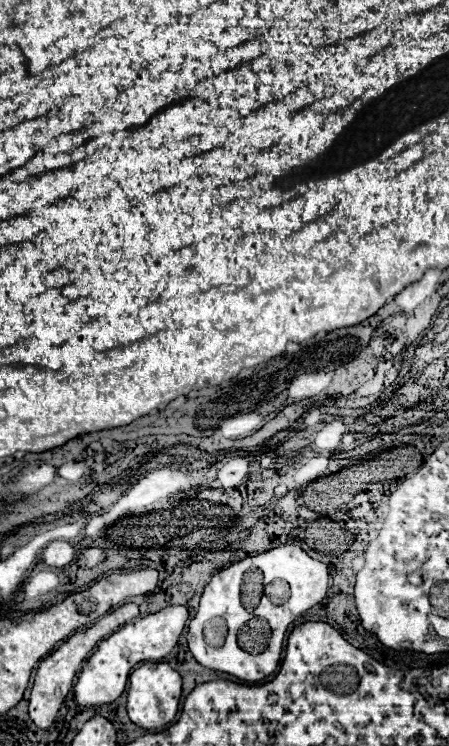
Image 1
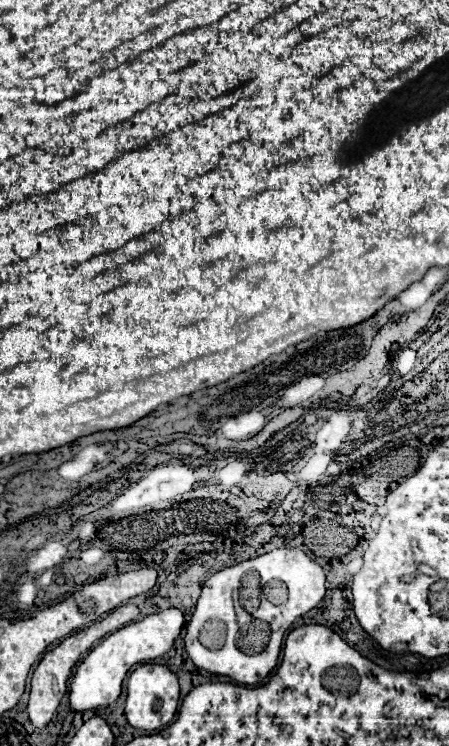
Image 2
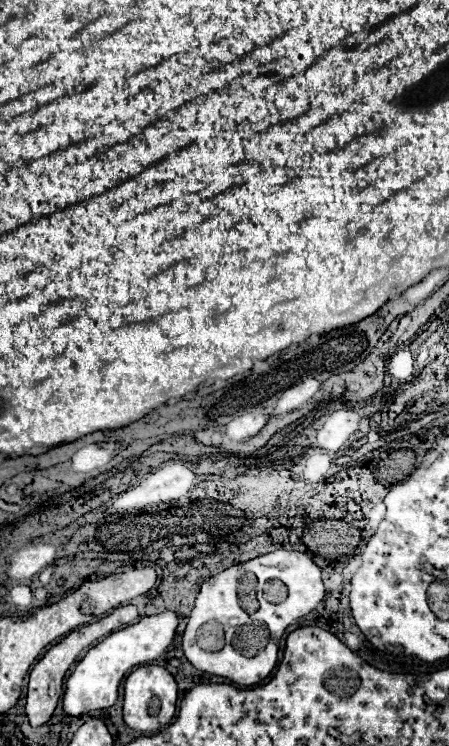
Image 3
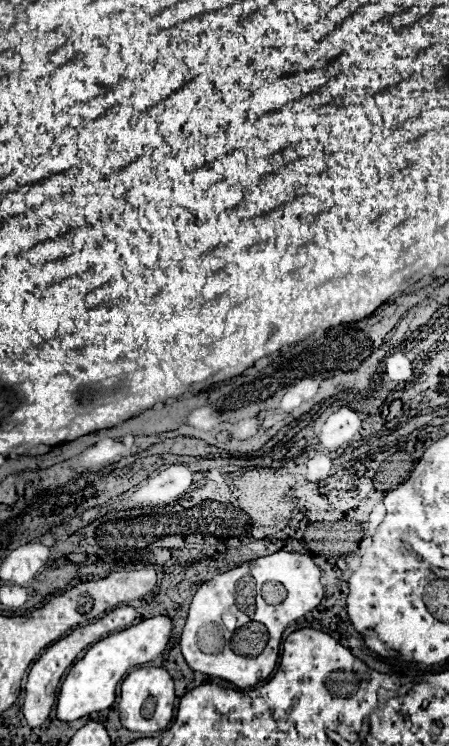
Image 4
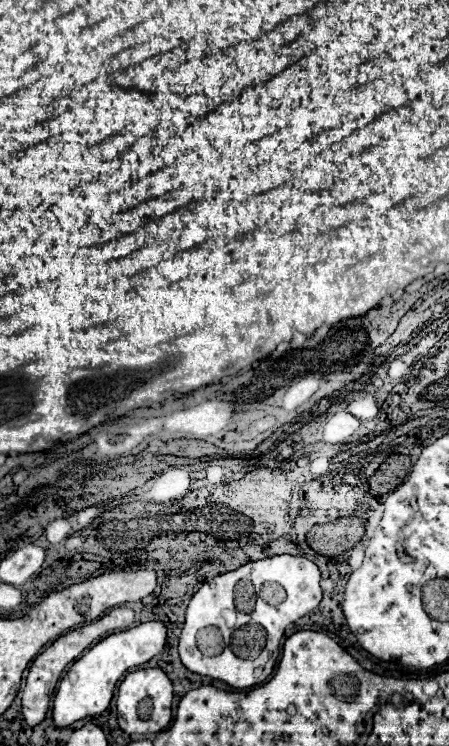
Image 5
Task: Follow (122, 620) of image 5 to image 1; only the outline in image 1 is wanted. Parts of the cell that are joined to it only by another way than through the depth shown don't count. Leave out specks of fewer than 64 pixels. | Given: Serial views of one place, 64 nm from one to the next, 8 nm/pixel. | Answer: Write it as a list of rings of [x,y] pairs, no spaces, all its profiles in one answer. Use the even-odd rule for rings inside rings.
[[[124,604],[124,606],[118,608],[116,612],[104,616],[102,620],[98,620],[98,622],[96,622],[92,628],[88,628],[86,632],[78,632],[78,634],[74,634],[72,638],[68,638],[58,650],[54,650],[52,654],[48,654],[48,656],[40,662],[40,666],[38,666],[38,670],[36,670],[36,676],[34,676],[34,686],[32,686],[32,692],[30,692],[30,708],[28,708],[28,714],[30,714],[30,718],[34,720],[34,724],[36,724],[38,728],[44,730],[44,728],[48,728],[48,726],[54,722],[54,718],[56,718],[56,714],[58,714],[64,698],[68,696],[68,692],[70,692],[70,688],[72,688],[72,684],[74,684],[74,680],[76,680],[76,674],[80,672],[80,666],[82,666],[82,662],[88,658],[90,650],[92,650],[100,640],[108,638],[108,636],[114,634],[118,628],[122,628],[124,624],[134,622],[136,618],[138,618],[138,606],[136,606],[136,604]]]

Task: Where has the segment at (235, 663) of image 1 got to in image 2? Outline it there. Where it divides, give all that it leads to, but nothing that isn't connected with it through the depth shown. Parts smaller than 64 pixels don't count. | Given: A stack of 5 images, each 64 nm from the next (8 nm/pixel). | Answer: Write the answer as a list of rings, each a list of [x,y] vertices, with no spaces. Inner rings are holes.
[[[276,548],[268,554],[262,554],[258,558],[216,572],[204,582],[196,610],[186,626],[184,646],[190,660],[194,662],[194,666],[206,672],[230,676],[242,684],[260,682],[277,667],[282,650],[282,638],[288,626],[322,602],[326,594],[324,580],[326,578],[322,566],[310,560],[298,548]],[[268,580],[282,580],[288,584],[290,596],[286,604],[272,608],[270,602],[266,602],[264,608],[260,606],[260,590]],[[210,618],[218,618],[226,622],[226,630],[228,630],[226,644],[218,652],[212,652],[198,642],[198,632],[202,624],[208,622]]]

